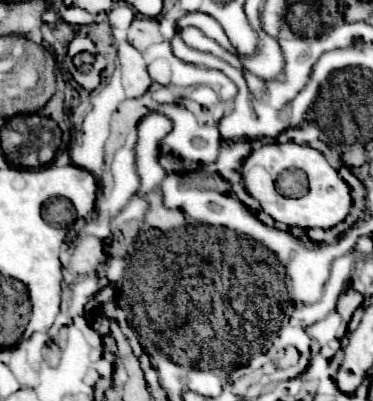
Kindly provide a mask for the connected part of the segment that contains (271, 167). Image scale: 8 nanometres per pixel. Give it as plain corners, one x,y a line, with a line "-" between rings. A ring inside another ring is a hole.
294,141
288,143
272,143
272,145
262,145
250,153
250,157
244,161
242,167
242,181
246,191
260,203
262,211
274,217
276,221
284,225
298,225
298,227
322,227
330,229
336,223
344,221
344,217
350,211
352,197
350,197
350,187
346,181
330,167
330,163
324,159
324,155
308,145
298,145
-
290,167
300,167
308,175
308,193
294,199
286,197
276,191
274,187
274,173
282,173
284,169

